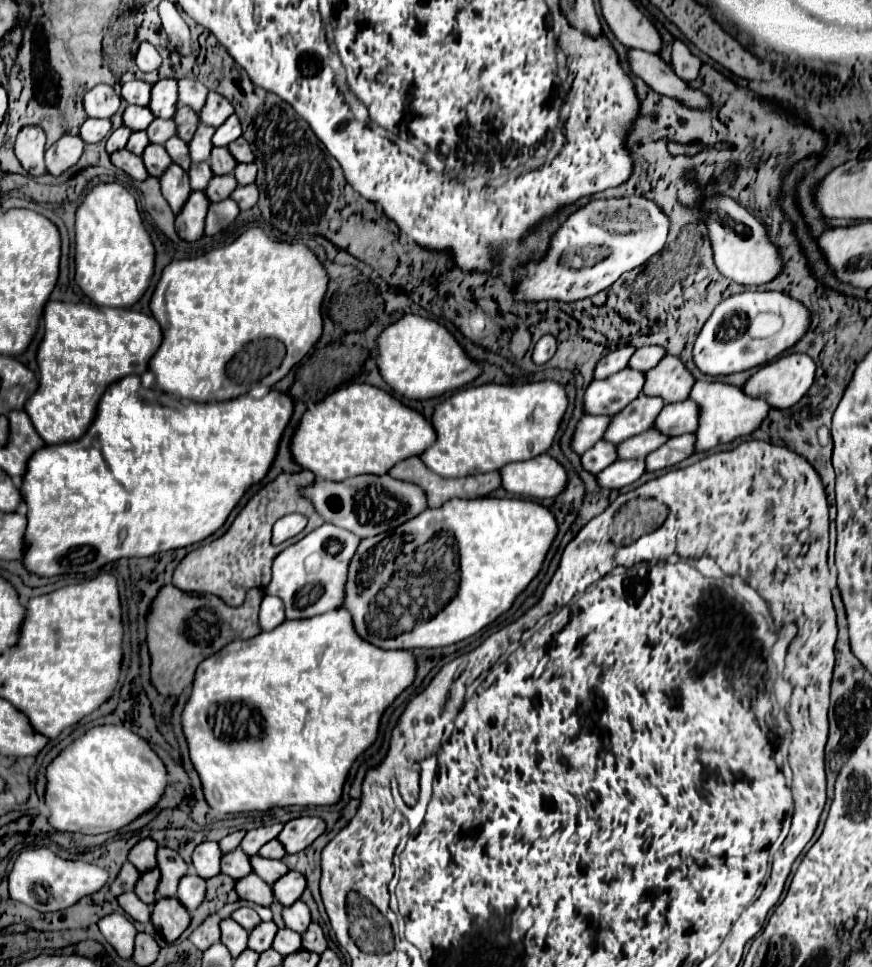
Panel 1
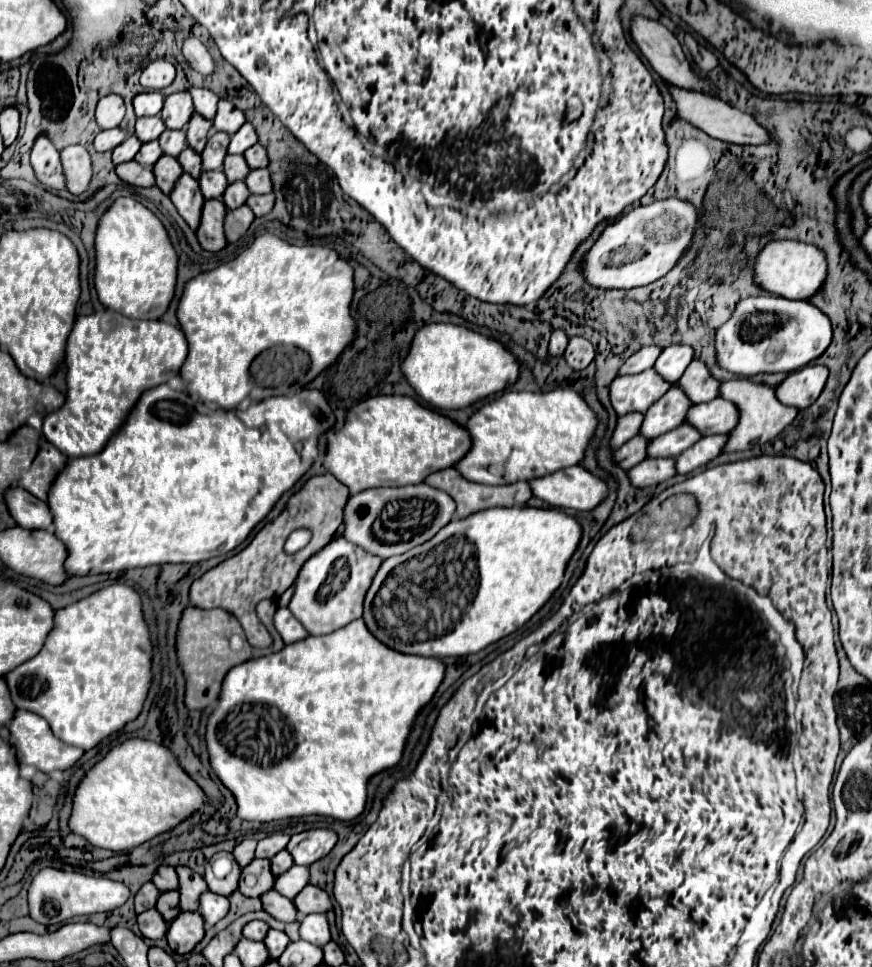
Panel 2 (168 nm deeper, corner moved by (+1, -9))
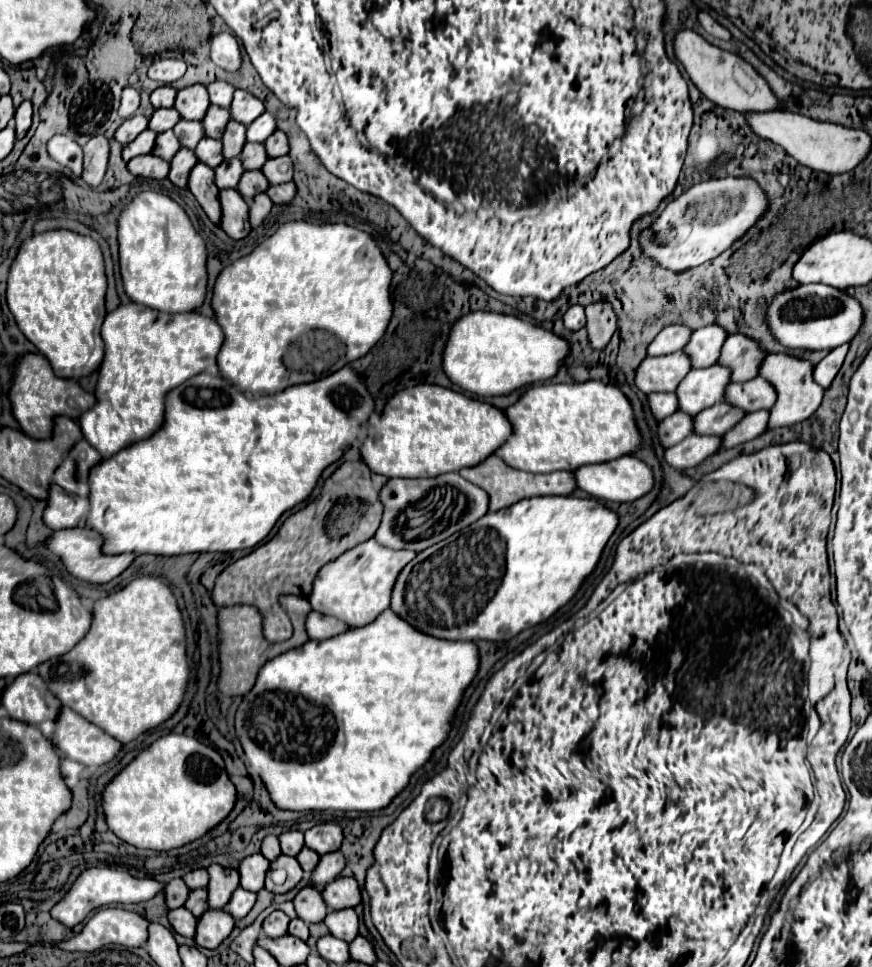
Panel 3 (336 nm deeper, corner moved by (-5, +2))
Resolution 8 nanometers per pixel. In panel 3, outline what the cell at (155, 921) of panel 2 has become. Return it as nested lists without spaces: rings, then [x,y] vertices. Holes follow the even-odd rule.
[[[174,908],[174,910],[168,910],[168,922],[170,926],[174,928],[174,932],[186,936],[186,938],[192,938],[194,936],[194,930],[196,930],[196,918],[186,910],[186,908]]]

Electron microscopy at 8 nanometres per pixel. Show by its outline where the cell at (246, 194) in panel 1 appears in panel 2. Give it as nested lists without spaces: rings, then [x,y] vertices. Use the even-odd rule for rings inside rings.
[[[268,193],[268,195],[250,195],[250,199],[248,199],[246,205],[252,207],[252,211],[254,211],[256,217],[262,217],[262,215],[266,215],[266,213],[272,211],[272,207],[274,207],[274,195],[272,193]]]

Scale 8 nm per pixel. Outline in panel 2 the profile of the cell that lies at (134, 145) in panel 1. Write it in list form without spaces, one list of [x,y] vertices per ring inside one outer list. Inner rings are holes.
[[[150,141],[150,143],[144,143],[144,145],[142,145],[142,149],[140,149],[138,155],[136,155],[136,161],[138,161],[138,163],[144,163],[146,167],[154,167],[154,163],[156,163],[162,155],[164,155],[164,153],[162,153],[158,141]]]

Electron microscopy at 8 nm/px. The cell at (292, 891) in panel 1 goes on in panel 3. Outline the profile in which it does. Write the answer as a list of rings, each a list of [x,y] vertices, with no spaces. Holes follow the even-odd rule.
[[[336,878],[324,886],[322,898],[330,910],[354,908],[360,904],[360,886],[354,878]]]

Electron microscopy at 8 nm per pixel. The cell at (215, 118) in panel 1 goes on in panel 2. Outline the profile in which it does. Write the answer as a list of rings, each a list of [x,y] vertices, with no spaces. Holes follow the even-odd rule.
[[[220,99],[220,103],[218,103],[218,113],[216,113],[216,117],[214,117],[214,129],[224,131],[224,133],[228,133],[228,135],[234,135],[244,123],[246,123],[244,113],[242,113],[238,107],[234,107],[230,101]]]

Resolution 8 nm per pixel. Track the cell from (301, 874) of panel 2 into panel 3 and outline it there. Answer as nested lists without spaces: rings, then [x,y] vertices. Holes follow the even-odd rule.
[[[330,852],[330,854],[320,856],[320,860],[318,860],[314,872],[310,874],[310,884],[312,884],[316,890],[318,890],[318,886],[328,884],[330,880],[334,880],[334,878],[340,874],[340,870],[344,868],[342,864],[344,864],[344,858],[342,858],[340,852]]]

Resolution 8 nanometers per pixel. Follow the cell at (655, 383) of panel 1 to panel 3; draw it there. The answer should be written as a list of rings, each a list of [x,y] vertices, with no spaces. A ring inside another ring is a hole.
[[[732,334],[726,338],[726,344],[722,346],[722,352],[716,360],[716,364],[722,364],[724,368],[730,368],[732,382],[746,382],[756,376],[760,362],[764,360],[764,352],[758,350],[758,346],[742,336]]]

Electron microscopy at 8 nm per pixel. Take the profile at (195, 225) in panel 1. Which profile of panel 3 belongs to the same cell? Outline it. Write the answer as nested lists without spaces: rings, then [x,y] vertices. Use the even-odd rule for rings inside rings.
[[[220,190],[220,204],[222,204],[220,228],[234,240],[246,238],[250,232],[250,224],[248,206],[244,198],[236,190]]]

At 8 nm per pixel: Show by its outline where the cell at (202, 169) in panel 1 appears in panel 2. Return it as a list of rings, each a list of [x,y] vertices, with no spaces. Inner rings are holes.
[[[222,169],[204,171],[200,177],[200,189],[206,199],[220,199],[224,195],[226,187],[228,187],[228,181],[226,181],[226,175]]]

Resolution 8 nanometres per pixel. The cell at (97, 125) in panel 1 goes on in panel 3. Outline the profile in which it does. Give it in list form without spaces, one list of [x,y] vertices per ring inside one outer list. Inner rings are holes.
[[[132,116],[132,118],[126,118],[114,132],[114,140],[118,140],[122,146],[132,142],[142,130],[148,128],[148,118],[146,116]]]

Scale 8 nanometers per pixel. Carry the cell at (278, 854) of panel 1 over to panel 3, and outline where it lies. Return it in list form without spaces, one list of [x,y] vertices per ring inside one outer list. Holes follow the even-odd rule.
[[[302,848],[302,852],[298,852],[298,856],[296,856],[298,864],[302,864],[304,874],[310,874],[310,872],[314,870],[318,858],[320,858],[320,856],[318,856],[314,850],[310,850],[310,848]]]

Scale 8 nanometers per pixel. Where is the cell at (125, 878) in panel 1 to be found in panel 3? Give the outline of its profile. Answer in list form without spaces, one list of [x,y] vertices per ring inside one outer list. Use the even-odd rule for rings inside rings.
[[[174,878],[174,880],[170,880],[170,882],[164,884],[162,892],[164,892],[168,908],[180,908],[184,904],[184,900],[186,900],[186,896],[188,896],[190,890],[188,890],[188,886],[180,878]]]

